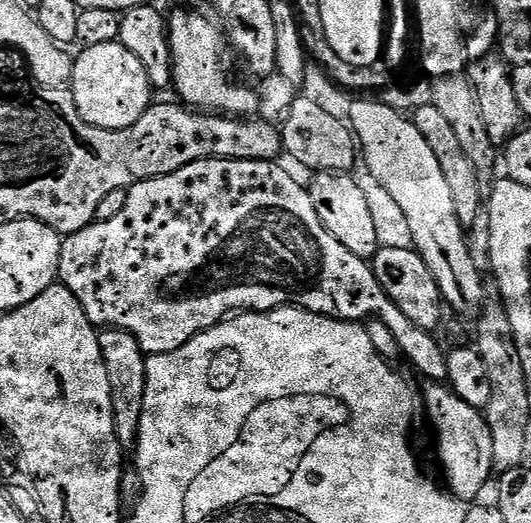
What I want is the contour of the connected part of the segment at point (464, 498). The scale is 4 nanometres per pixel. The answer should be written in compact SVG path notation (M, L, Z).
M440 382L425 383L424 396L422 392L422 412L428 415L428 424L432 427L432 436L436 439L436 460L440 463L440 472L444 475L443 483L447 491L461 502L472 502L476 495L489 484L494 476L494 442L490 434L485 413L479 408L462 402L452 393L452 389Z

